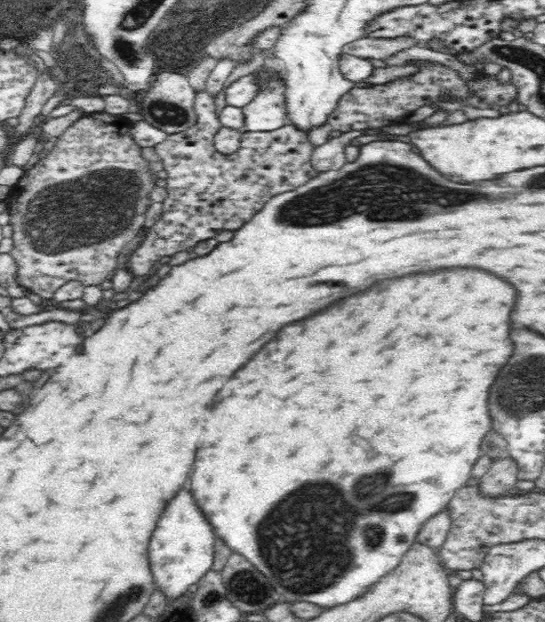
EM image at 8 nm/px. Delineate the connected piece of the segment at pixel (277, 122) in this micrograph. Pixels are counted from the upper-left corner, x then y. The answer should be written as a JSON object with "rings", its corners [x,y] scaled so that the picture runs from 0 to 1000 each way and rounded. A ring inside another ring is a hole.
{"rings":[[[499,132],[495,141],[488,141],[488,146],[481,145],[481,148],[477,148],[459,167],[448,170],[444,177],[450,186],[450,204],[446,207],[451,212],[492,214],[530,201],[530,195],[525,190],[519,135],[505,135],[505,132]]]}

